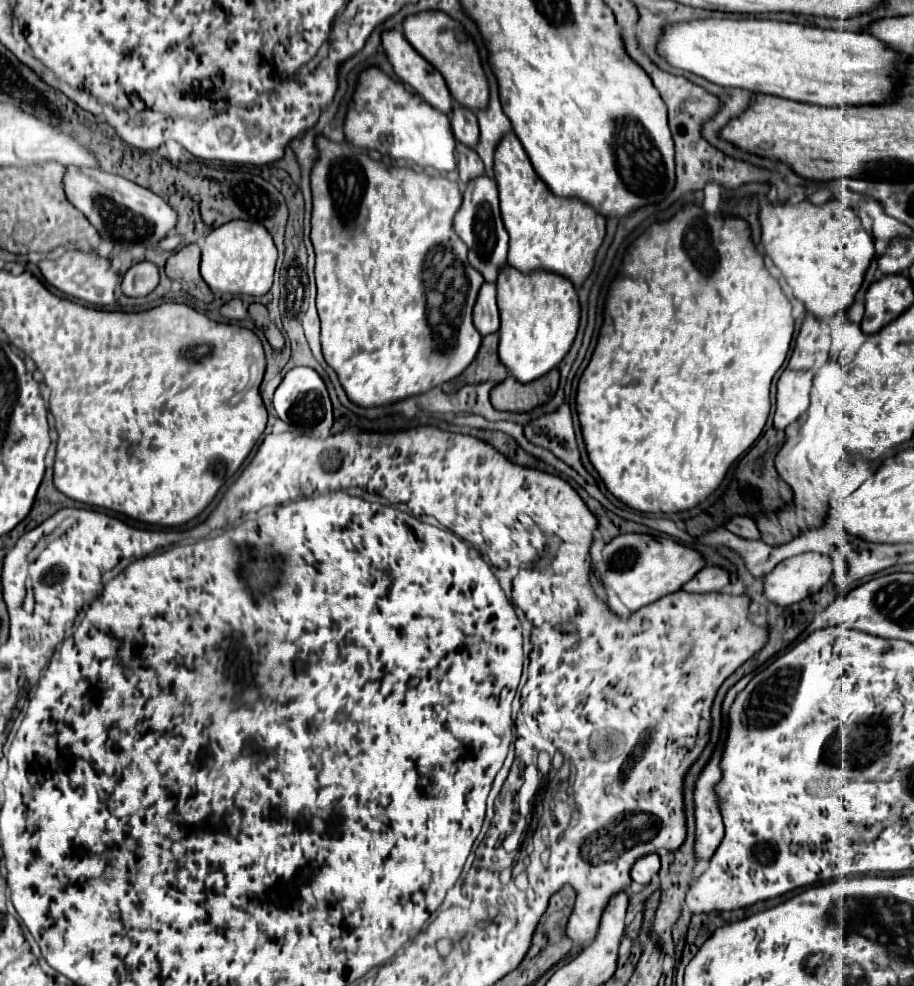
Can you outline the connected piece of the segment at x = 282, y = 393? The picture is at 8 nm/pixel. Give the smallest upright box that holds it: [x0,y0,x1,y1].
[274,368,334,436]

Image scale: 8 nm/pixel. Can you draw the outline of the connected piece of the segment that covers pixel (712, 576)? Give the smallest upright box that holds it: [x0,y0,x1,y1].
[682,566,728,594]

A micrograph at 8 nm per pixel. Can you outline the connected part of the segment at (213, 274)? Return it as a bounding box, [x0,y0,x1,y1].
[202,220,276,296]

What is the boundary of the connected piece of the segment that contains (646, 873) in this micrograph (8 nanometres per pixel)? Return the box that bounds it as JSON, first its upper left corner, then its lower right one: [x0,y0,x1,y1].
[630,854,660,884]

